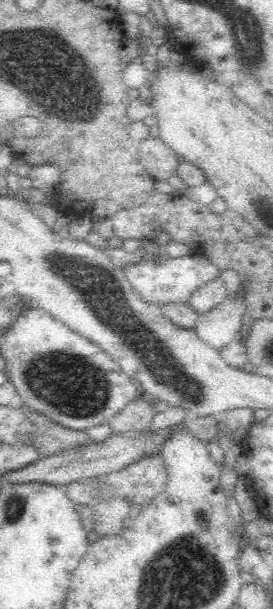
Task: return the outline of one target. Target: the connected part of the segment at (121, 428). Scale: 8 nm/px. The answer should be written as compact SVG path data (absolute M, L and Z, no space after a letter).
M144 395L131 400L114 418L109 420L112 431L128 434L136 431L146 431L152 428L156 410L152 400Z

